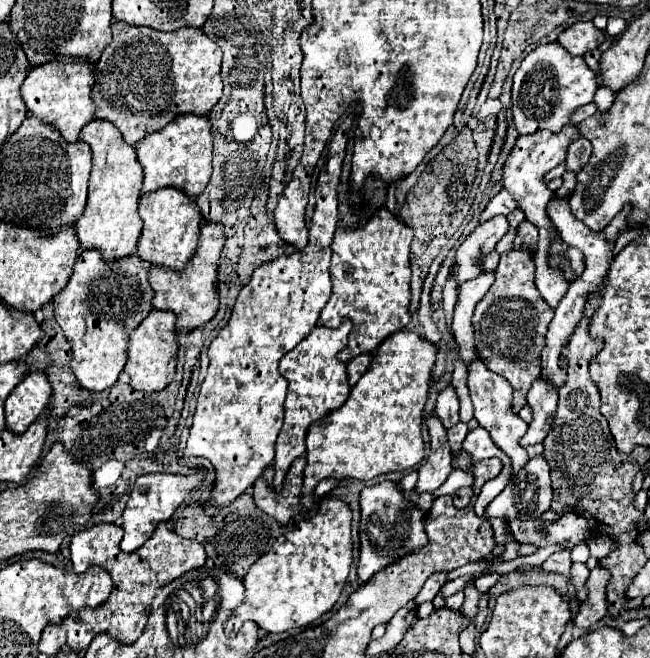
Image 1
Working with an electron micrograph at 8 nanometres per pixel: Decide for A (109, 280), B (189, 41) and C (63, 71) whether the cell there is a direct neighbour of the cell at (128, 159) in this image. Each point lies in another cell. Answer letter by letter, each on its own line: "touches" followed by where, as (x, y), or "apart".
A: touches (102, 257)
B: touches (116, 128)
C: touches (84, 126)

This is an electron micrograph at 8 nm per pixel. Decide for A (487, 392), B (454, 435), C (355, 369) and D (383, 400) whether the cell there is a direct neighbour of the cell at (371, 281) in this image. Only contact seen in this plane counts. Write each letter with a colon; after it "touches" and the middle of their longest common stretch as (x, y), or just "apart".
A: apart
B: apart
C: touches (358, 355)
D: touches (386, 337)

